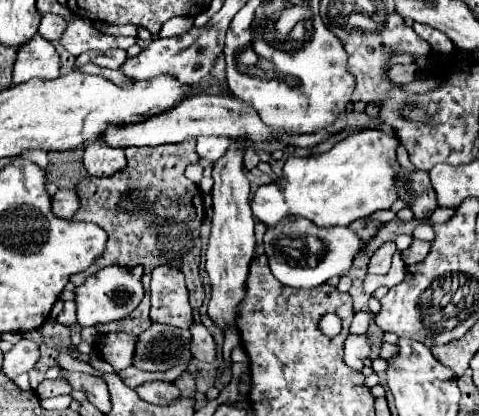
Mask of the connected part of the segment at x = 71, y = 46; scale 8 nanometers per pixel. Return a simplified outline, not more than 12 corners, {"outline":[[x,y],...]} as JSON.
{"outline":[[73,17],[61,45],[79,57],[89,49],[129,49],[135,37],[109,37]]}

